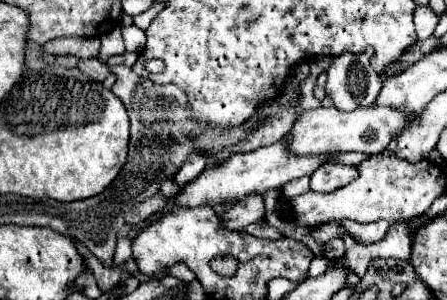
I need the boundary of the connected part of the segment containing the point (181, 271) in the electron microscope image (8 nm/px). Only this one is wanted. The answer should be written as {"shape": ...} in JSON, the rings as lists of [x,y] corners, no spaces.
{"shape":[[[183,263],[171,265],[171,267],[169,267],[169,275],[173,275],[173,277],[177,275],[181,281],[187,281],[187,283],[189,283],[189,281],[193,281],[193,273],[191,273]]]}

